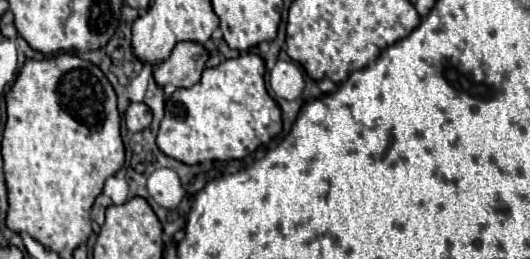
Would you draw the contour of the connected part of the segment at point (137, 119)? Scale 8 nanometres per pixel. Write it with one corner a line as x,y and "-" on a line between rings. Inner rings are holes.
131,102
125,110
125,124
129,132
141,132
151,124
151,110
147,104
143,102

